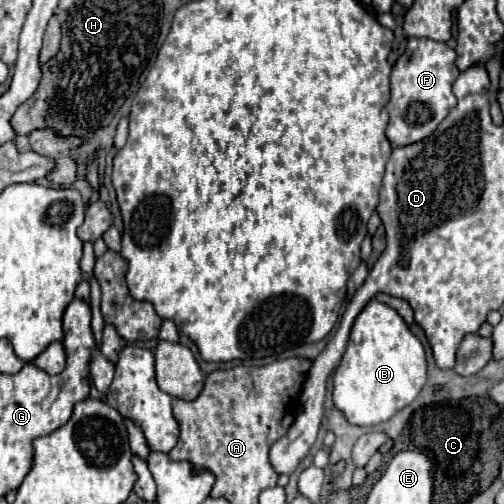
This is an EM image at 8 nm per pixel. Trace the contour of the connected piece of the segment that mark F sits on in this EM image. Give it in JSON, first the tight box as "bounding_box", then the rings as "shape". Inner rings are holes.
{"bounding_box":[385,38,459,146],"shape":[[[409,38],[405,54],[395,62],[391,72],[391,100],[387,104],[389,126],[385,132],[391,146],[407,146],[427,138],[457,104],[451,90],[455,78],[459,76],[455,58],[455,50],[445,42],[431,38]]]}

